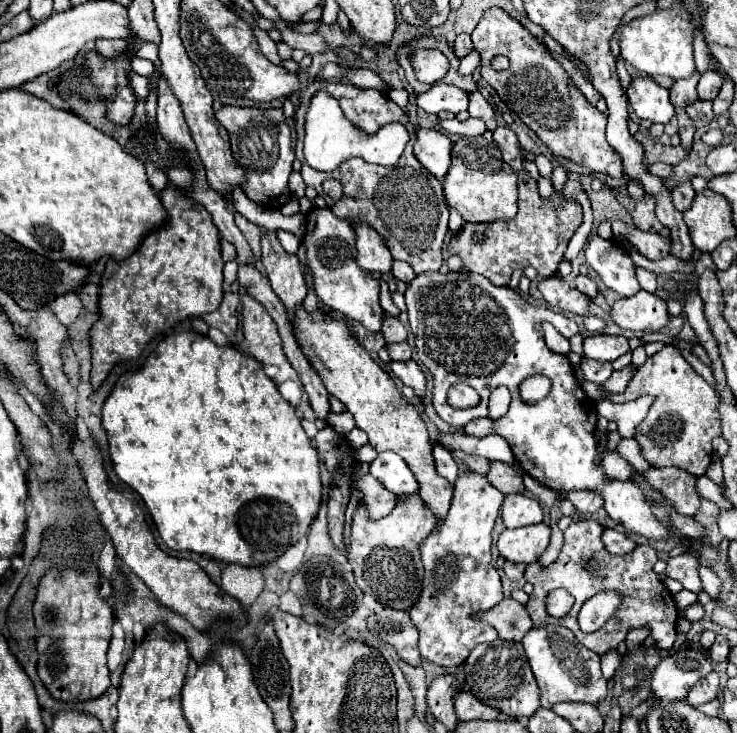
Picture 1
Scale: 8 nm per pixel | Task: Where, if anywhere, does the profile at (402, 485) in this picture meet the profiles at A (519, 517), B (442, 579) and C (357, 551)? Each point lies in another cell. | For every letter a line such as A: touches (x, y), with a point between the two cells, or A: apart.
A: apart
B: apart
C: touches (408, 494)

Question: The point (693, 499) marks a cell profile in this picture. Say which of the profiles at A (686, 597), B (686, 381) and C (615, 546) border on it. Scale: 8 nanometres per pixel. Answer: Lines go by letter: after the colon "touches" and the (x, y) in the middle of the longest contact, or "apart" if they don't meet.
A: apart
B: touches (675, 467)
C: apart

